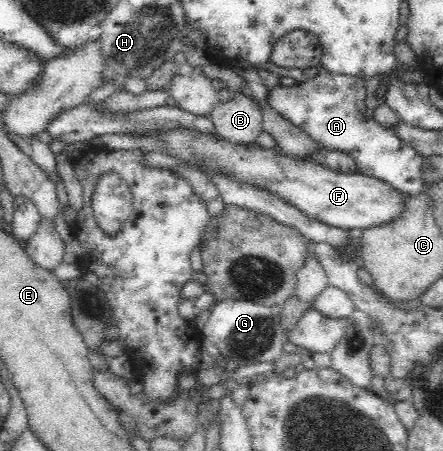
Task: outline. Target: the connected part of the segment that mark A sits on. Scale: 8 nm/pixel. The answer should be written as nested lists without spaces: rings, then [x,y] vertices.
[[[320,71],[314,78],[293,86],[274,86],[266,92],[266,103],[286,120],[301,128],[326,151],[343,150],[353,157],[356,172],[372,176],[388,183],[390,187],[416,195],[422,190],[422,162],[424,157],[410,144],[381,126],[375,119],[366,118],[366,88],[364,79],[358,76],[344,76]]]

